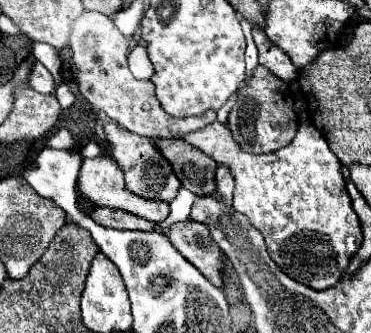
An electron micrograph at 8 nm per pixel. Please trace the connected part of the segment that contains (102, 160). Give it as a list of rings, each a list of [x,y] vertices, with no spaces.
[[[98,155],[92,159],[84,159],[82,161],[82,169],[78,175],[78,189],[80,193],[90,199],[96,207],[108,207],[108,209],[122,209],[134,215],[140,215],[142,219],[148,219],[152,223],[162,223],[168,213],[170,207],[166,201],[154,201],[154,199],[140,199],[138,195],[132,195],[126,187],[124,187],[124,173],[120,171],[120,167],[116,167],[116,161],[110,155]]]

